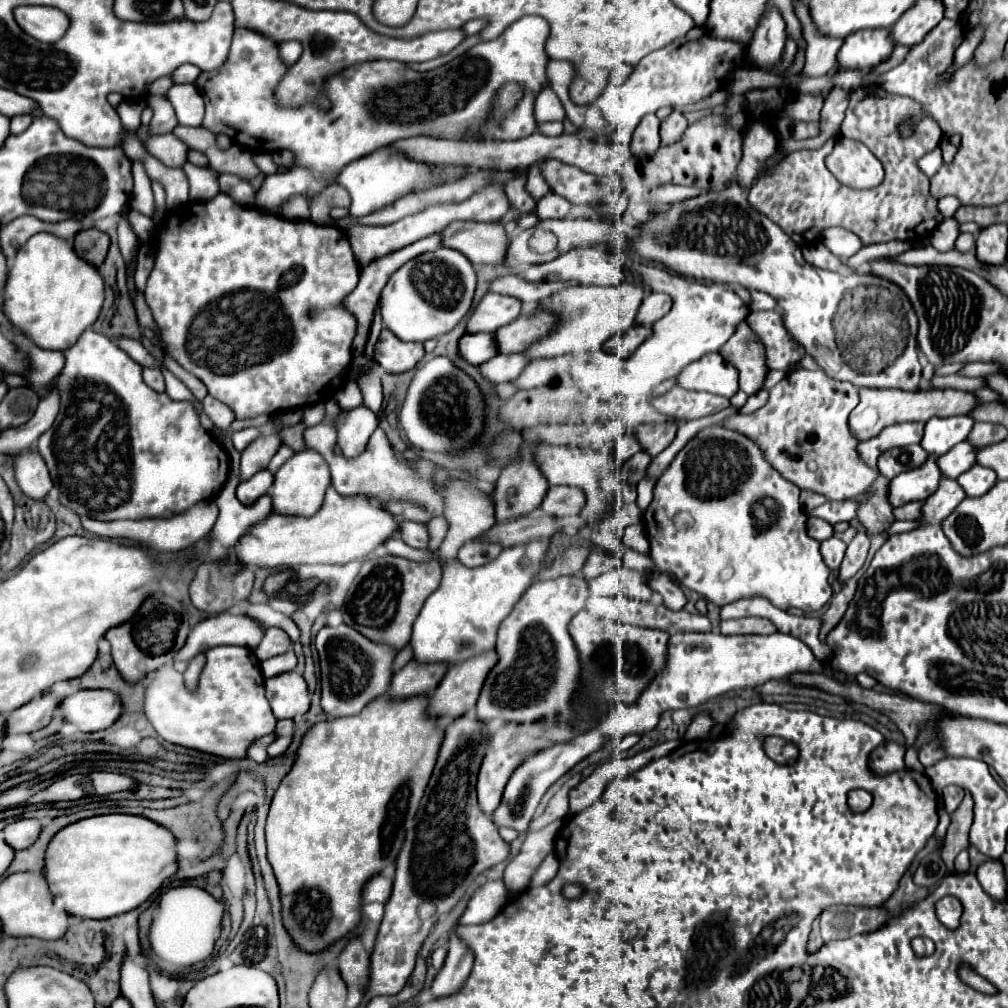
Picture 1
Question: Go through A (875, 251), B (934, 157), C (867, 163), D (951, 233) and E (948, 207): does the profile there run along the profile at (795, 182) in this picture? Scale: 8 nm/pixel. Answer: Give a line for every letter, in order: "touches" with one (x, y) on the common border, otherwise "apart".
A: touches (890, 241)
B: touches (922, 157)
C: touches (873, 155)
D: touches (935, 228)
E: touches (939, 209)

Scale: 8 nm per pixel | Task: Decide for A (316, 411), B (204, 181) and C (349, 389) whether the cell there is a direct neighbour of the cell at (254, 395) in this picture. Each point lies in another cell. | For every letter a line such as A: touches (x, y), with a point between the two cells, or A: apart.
A: touches (313, 403)
B: touches (204, 201)
C: touches (339, 386)

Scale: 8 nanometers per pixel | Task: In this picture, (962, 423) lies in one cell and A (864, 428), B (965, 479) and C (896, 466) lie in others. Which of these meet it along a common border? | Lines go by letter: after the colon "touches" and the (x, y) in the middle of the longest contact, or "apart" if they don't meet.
A: touches (945, 417)
B: apart
C: touches (924, 450)

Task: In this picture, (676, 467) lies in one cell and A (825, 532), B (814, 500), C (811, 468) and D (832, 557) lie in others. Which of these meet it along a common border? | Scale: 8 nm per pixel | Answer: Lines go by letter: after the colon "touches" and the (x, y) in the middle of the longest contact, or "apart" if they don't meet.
A: touches (808, 534)
B: touches (799, 501)
C: touches (763, 453)
D: touches (823, 557)

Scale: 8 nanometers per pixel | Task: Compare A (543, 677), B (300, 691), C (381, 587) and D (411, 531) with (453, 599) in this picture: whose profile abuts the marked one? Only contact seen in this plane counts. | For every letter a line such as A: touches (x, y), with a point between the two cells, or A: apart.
A: touches (511, 612)
B: apart
C: touches (430, 593)
D: touches (410, 545)

